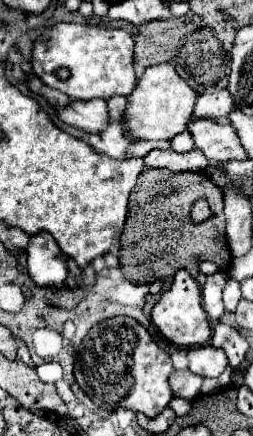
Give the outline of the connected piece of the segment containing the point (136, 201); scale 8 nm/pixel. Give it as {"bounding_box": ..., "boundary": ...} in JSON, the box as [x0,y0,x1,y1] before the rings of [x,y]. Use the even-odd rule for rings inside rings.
{"bounding_box":[120,168,230,284],"boundary":[[[148,168],[138,176],[138,184],[134,186],[134,192],[130,194],[128,202],[128,216],[124,224],[124,232],[120,236],[120,270],[126,276],[126,280],[134,284],[152,284],[156,280],[172,280],[178,270],[188,270],[196,276],[198,264],[202,260],[216,262],[222,272],[226,272],[230,264],[230,250],[224,238],[224,214],[222,214],[222,190],[214,186],[208,178],[204,178],[198,172],[180,172],[174,174],[168,168]],[[206,198],[210,204],[212,216],[200,224],[190,222],[190,206],[194,200]]]}

